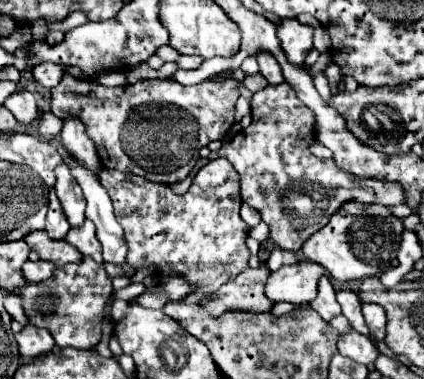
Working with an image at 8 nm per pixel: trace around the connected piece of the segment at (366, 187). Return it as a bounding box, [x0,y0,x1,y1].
[218,83,402,251]

